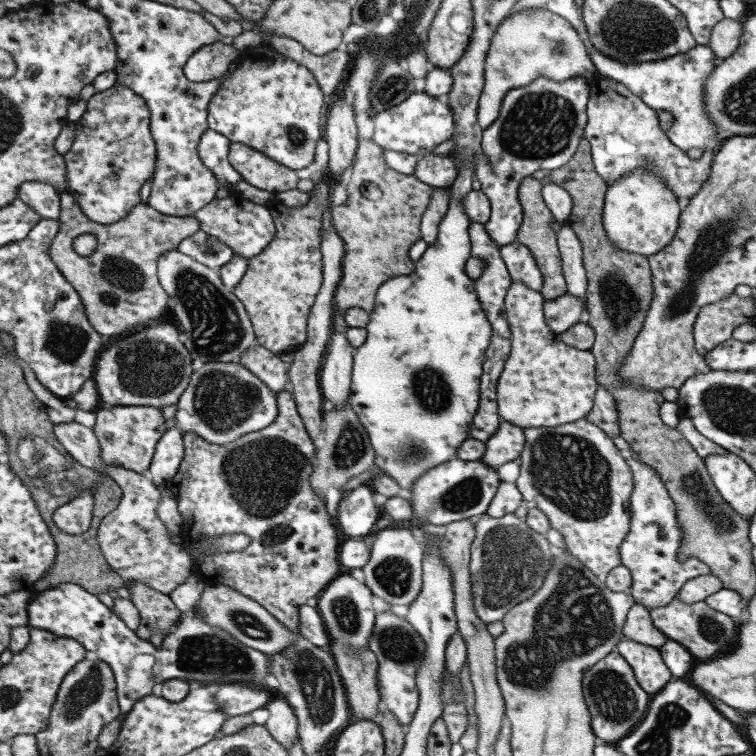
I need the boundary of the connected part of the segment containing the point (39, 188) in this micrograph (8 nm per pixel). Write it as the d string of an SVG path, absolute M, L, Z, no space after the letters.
M25 181L17 187L16 197L30 206L42 219L58 220L60 200L50 184Z

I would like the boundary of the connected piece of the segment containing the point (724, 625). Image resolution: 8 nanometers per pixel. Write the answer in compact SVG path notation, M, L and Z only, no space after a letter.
M675 596L665 606L653 608L649 612L653 626L669 640L684 646L685 650L698 662L713 659L728 652L735 645L737 624L726 614L708 607L704 600L685 604Z

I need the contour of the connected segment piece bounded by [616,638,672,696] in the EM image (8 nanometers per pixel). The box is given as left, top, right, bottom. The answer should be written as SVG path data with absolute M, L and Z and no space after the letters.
M625 638L620 640L616 647L619 656L622 656L631 667L637 684L648 695L654 695L670 682L672 676L657 648Z

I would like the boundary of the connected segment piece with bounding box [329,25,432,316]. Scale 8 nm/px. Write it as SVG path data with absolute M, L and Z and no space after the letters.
M395 25L393 28L394 31L385 35L385 36L378 36L375 37L374 42L369 45L365 44L365 47L361 49L359 52L359 56L357 56L357 60L353 62L353 68L351 68L351 72L349 72L349 76L347 76L347 92L351 92L353 94L353 100L351 100L352 109L354 110L354 117L356 118L356 126L357 126L357 147L354 157L351 159L351 164L347 166L345 170L342 170L342 173L338 174L338 178L343 178L343 186L346 186L346 201L344 204L340 205L331 205L329 207L330 214L331 214L331 224L333 224L333 228L335 229L334 233L340 239L340 242L343 244L343 256L340 261L340 272L341 277L339 278L339 282L334 290L334 300L335 300L335 311L343 316L345 314L345 310L347 308L359 308L367 313L369 313L374 306L374 299L375 299L375 292L383 282L389 280L389 278L399 277L399 276L406 276L413 273L413 266L414 262L410 260L409 255L407 255L407 251L409 251L409 247L413 245L413 243L417 243L420 240L420 218L423 214L423 211L426 209L427 203L429 202L432 187L423 182L419 182L413 175L402 175L401 173L397 173L385 164L384 158L382 157L383 150L379 148L373 141L372 141L372 108L370 105L370 88L371 82L376 77L376 72L380 67L381 60L383 60L384 56L384 49L382 45L387 45L393 35L395 35L399 31L399 27Z

